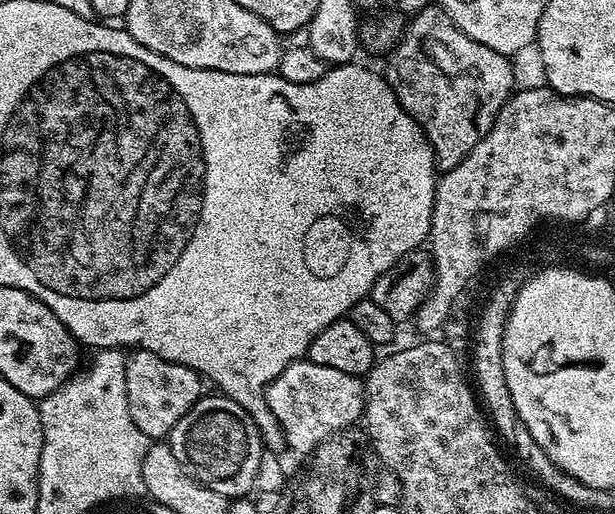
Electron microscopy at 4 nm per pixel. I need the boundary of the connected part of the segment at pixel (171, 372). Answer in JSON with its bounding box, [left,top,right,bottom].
[124,349,203,439]

